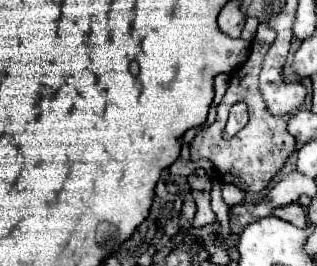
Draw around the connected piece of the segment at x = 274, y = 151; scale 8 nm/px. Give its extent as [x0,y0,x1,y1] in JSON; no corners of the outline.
[190,23,296,193]

